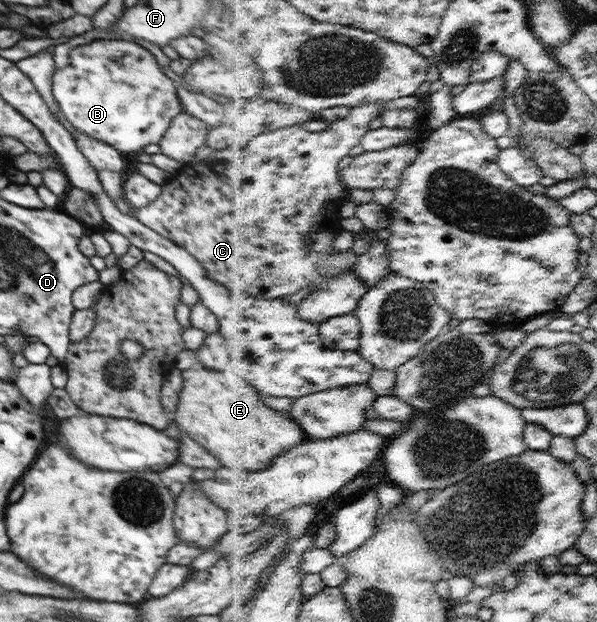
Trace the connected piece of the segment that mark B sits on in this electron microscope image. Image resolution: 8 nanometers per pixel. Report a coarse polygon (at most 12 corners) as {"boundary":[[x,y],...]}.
{"boundary":[[134,41],[71,49],[52,94],[74,129],[158,144],[181,90]]}

